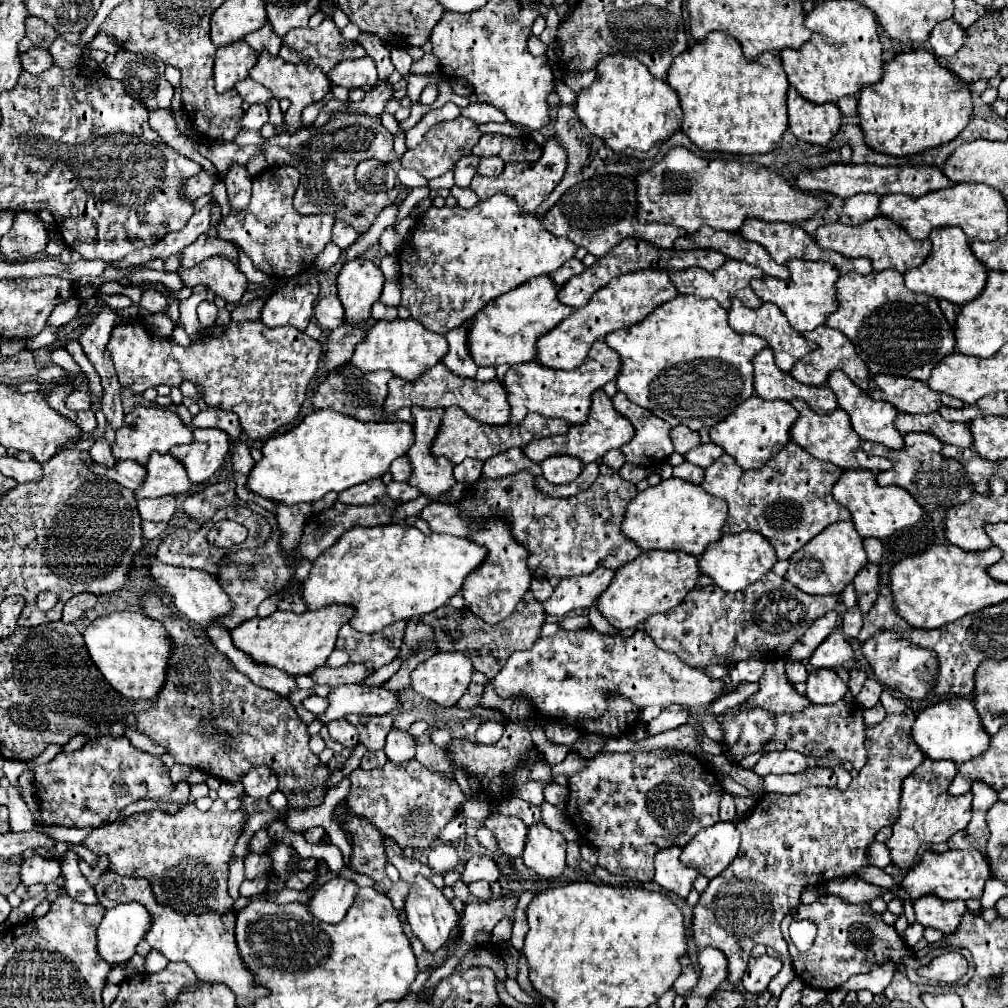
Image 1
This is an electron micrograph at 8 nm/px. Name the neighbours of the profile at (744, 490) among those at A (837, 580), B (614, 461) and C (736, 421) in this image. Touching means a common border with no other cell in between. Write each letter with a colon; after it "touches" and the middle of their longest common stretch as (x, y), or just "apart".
A: touches (817, 535)
B: apart
C: touches (752, 468)

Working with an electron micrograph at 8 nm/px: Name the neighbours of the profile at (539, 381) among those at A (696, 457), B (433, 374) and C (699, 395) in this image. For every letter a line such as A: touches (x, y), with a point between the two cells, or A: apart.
A: apart
B: touches (506, 399)
C: touches (617, 354)

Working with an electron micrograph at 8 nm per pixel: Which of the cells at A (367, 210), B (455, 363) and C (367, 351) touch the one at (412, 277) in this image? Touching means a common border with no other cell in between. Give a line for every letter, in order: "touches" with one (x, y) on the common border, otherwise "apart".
A: apart
B: touches (454, 328)
C: touches (426, 327)

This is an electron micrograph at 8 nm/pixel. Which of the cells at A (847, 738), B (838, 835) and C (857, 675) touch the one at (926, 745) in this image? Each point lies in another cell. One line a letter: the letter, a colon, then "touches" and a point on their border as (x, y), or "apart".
A: apart
B: touches (913, 739)
C: apart

